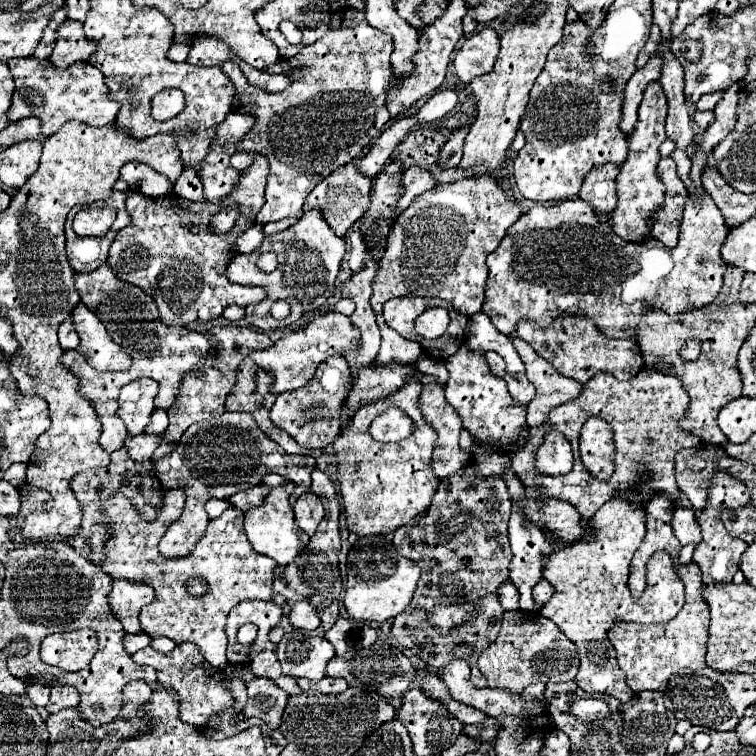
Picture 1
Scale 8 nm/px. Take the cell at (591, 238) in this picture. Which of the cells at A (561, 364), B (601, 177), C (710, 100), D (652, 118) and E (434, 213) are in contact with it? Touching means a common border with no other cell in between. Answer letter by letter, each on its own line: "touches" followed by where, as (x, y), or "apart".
A: touches (593, 324)
B: touches (592, 207)
C: touches (718, 100)
D: touches (623, 237)
E: touches (491, 253)

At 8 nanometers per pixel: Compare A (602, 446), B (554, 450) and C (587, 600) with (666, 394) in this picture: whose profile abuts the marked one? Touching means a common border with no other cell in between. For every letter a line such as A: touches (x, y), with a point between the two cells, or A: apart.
A: touches (613, 444)
B: touches (540, 446)
C: touches (612, 498)

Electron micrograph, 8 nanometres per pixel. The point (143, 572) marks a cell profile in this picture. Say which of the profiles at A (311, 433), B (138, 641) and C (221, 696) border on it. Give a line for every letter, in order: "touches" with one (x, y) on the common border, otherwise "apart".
A: apart
B: touches (147, 634)
C: touches (201, 655)

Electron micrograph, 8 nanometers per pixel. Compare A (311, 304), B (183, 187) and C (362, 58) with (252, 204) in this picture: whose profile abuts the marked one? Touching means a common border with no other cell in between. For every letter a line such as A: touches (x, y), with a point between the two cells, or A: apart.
A: touches (244, 284)
B: touches (187, 198)
C: touches (265, 183)

